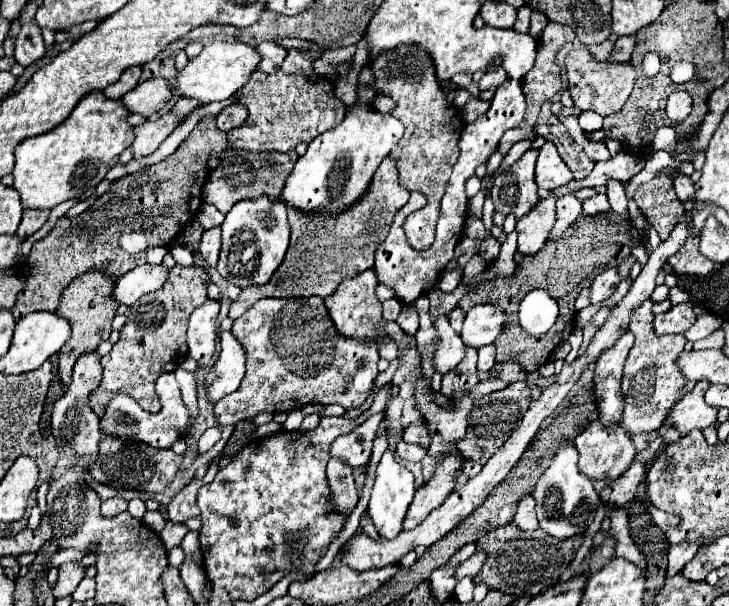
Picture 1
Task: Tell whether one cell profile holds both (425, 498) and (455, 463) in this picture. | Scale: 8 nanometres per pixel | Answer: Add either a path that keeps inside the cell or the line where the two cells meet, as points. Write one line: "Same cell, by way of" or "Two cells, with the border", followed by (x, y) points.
Same cell, by way of (443, 484)

